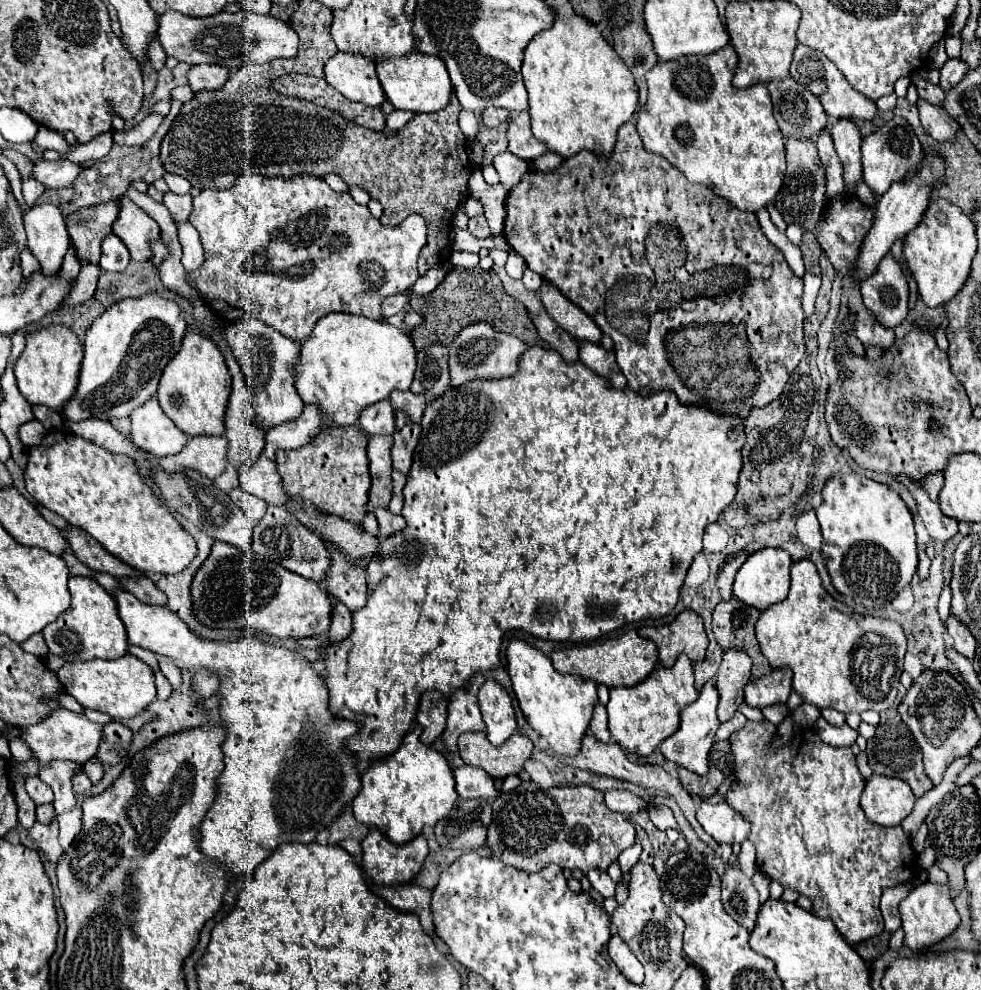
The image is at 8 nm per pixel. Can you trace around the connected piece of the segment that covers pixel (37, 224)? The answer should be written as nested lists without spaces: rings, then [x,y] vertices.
[[[34,205],[24,213],[24,227],[28,249],[38,259],[42,273],[46,277],[56,275],[70,245],[62,213],[56,205]]]

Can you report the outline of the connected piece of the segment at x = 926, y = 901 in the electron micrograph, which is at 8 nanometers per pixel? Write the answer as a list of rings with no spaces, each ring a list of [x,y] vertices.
[[[934,883],[918,885],[900,903],[900,915],[902,915],[904,945],[910,947],[914,953],[936,945],[940,939],[946,939],[960,925],[960,915],[952,903],[952,893],[948,885],[934,885]]]

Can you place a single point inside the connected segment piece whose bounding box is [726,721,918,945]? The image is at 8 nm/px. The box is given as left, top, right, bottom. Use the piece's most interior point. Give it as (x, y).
(803, 801)

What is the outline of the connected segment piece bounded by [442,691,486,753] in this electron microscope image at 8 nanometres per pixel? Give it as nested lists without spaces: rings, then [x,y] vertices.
[[[458,691],[450,699],[450,705],[448,705],[448,723],[446,723],[446,729],[442,733],[444,747],[450,753],[458,751],[456,741],[458,741],[458,737],[462,733],[468,733],[468,731],[486,731],[486,725],[484,725],[484,719],[482,719],[482,713],[480,713],[476,701],[478,701],[476,695],[472,695],[470,691]]]

